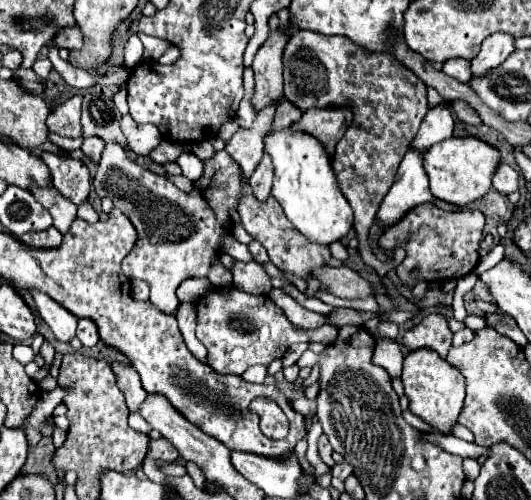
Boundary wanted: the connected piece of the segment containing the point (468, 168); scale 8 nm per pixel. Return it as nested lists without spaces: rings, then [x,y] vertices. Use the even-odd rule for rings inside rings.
[[[452,136],[452,138],[432,146],[424,154],[424,168],[428,170],[432,194],[436,198],[452,202],[456,206],[466,206],[466,204],[474,202],[476,198],[482,198],[486,192],[490,192],[492,178],[494,178],[500,162],[502,160],[500,160],[498,148],[494,148],[488,142],[474,138],[474,136],[466,136],[466,138]]]

